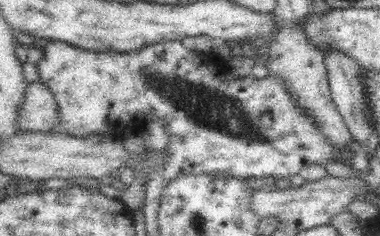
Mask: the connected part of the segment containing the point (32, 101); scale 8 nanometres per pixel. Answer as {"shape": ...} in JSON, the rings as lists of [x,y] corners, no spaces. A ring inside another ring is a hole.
{"shape":[[[28,83],[23,106],[18,114],[22,132],[52,133],[58,124],[58,104],[55,95],[45,84]]]}

